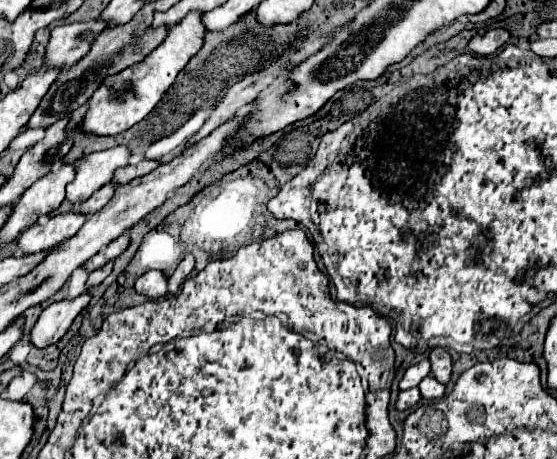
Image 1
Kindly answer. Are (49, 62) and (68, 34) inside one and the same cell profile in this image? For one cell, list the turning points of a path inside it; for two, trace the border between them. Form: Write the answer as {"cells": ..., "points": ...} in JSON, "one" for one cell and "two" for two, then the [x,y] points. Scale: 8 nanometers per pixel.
{"cells":"one","points":[[63,49]]}

